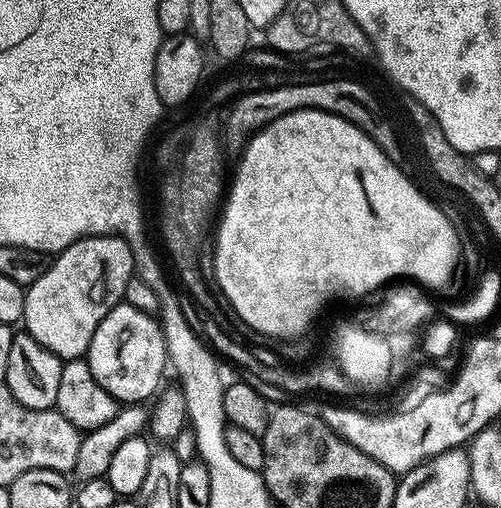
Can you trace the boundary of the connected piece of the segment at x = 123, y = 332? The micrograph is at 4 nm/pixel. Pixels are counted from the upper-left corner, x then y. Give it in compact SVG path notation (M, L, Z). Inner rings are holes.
M121 301L102 317L86 358L94 379L121 405L140 405L148 401L144 399L161 390L164 370L167 372L170 367L161 320L126 301Z

